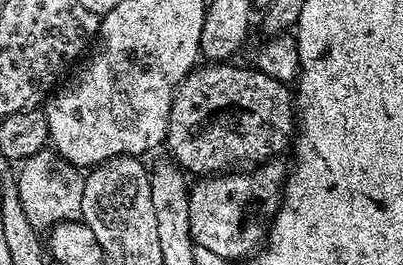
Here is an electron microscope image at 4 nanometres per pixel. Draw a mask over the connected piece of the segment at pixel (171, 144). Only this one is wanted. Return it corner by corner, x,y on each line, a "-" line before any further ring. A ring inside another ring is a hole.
228,61
226,63
207,63
206,65
199,65
192,69
188,75
180,81
175,95
172,97
172,105
169,109
167,137
165,140
165,147
171,151
170,158
174,159
184,172
190,173
195,177
202,177
205,175
217,175
220,173
230,172
232,169
250,169
260,163
266,163
274,160
283,150
290,148
293,143
293,136
297,131
297,112
293,102
293,91
290,86
281,81
277,81
273,77
269,77
265,73
256,71
254,66
247,65
247,67
234,67
234,62

